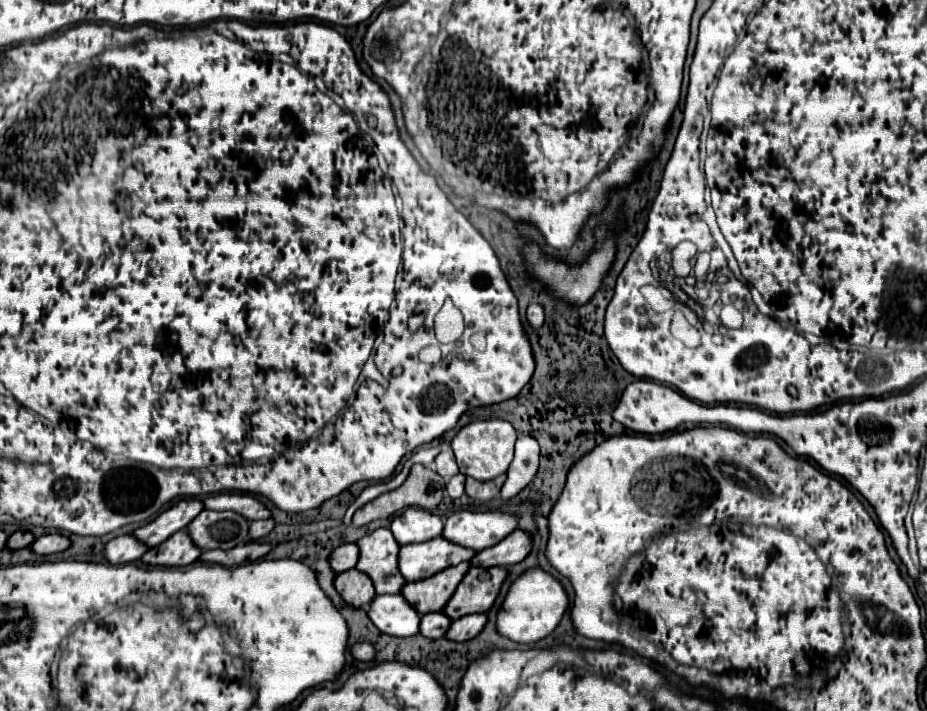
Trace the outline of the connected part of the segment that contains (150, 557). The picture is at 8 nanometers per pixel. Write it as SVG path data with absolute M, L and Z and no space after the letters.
M187 530L175 532L167 542L151 548L141 560L153 566L189 566L197 562L201 556L201 548L193 544Z

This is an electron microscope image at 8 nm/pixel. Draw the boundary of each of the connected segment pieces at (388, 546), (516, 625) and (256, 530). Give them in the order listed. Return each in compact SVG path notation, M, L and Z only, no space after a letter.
M377 528L373 534L363 536L361 540L357 540L359 546L359 562L357 562L357 570L363 570L375 586L377 594L397 594L401 592L401 588L407 584L407 580L403 578L403 574L399 572L397 566L397 556L399 556L399 542L395 542L395 536L391 534L389 528Z
M541 568L527 570L509 588L509 594L497 614L497 630L519 644L535 644L557 628L567 606L569 596L555 576Z
M267 518L267 520L255 520L255 522L251 522L249 534L251 534L253 540L259 540L259 538L267 536L273 528L275 528L275 520L273 520L273 518Z

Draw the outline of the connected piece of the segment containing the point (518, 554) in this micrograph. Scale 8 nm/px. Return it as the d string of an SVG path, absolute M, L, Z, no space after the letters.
M515 530L513 534L509 534L507 538L503 538L499 544L481 550L475 554L475 558L471 560L473 566L511 566L517 564L521 560L527 558L527 554L531 552L533 546L533 538L529 532L525 530Z

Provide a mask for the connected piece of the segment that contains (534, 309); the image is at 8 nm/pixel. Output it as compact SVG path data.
M531 304L531 306L527 308L527 320L529 320L529 324L531 324L533 328L541 328L541 324L543 324L543 320L545 320L543 306Z

